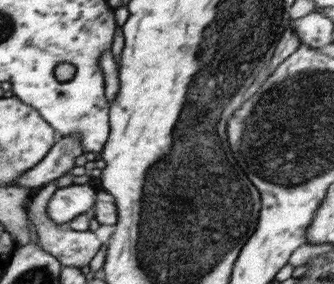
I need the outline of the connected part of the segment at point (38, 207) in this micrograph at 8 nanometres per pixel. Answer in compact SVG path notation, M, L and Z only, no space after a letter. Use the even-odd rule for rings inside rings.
M56 180L50 181L32 201L30 205L29 220L36 223L38 228L38 244L42 250L50 252L52 256L61 262L62 266L82 268L90 263L90 259L96 255L101 243L94 232L90 230L75 231L67 226L56 225L46 215L47 203L42 199L50 199L56 191Z

